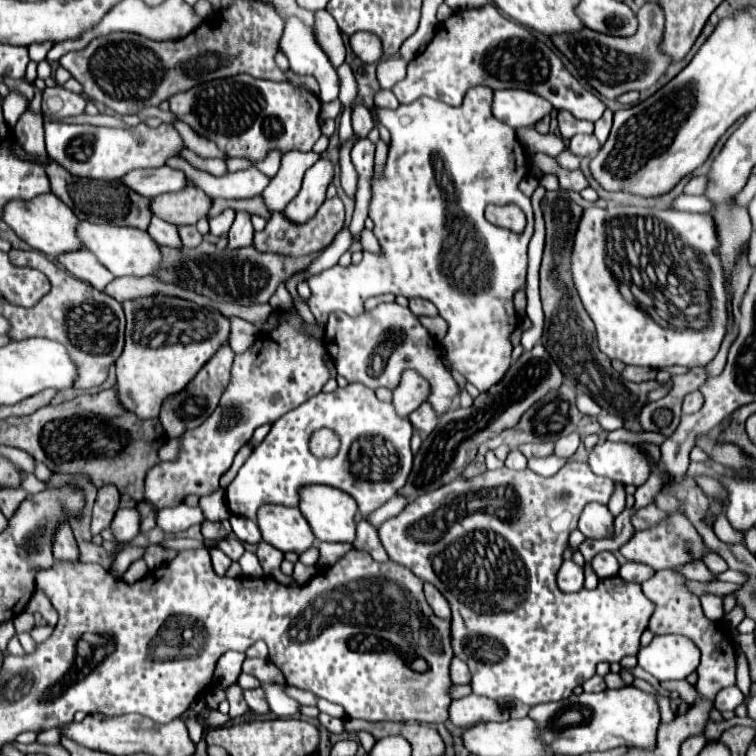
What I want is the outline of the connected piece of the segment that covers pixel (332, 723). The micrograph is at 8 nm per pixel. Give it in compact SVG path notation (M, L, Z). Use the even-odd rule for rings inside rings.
M319 714L319 722L321 722L321 726L325 726L331 734L341 734L346 732L344 721L341 718L335 718L329 716L329 714Z

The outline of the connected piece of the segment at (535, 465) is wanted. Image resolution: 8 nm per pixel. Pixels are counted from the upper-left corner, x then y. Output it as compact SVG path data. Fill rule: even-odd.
M551 454L547 458L531 458L529 468L539 476L553 476L565 462L567 462L565 458L559 458L555 454Z

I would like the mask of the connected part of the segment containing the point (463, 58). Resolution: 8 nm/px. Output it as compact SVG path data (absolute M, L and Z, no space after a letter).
M485 4L481 8L471 8L471 10L459 10L447 22L443 22L437 28L437 34L433 36L433 40L427 44L425 52L409 62L407 76L393 86L393 94L397 96L401 104L409 104L421 96L429 96L449 106L459 106L463 102L465 92L473 86L489 86L493 90L523 88L523 90L529 90L529 92L535 92L547 98L557 110L569 110L575 118L591 120L591 122L595 122L605 112L605 104L595 94L587 92L577 82L577 78L573 78L573 74L563 66L563 62L553 54L553 50L547 44L539 42L539 58L537 58L537 38L521 24L503 18L497 12L497 8L491 4Z

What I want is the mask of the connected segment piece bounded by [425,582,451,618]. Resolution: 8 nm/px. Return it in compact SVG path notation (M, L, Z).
M425 582L425 596L429 606L433 608L433 612L439 618L451 618L451 610L449 610L449 602L443 598L443 594L439 594L439 590L435 590L435 586Z

